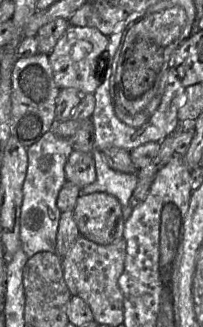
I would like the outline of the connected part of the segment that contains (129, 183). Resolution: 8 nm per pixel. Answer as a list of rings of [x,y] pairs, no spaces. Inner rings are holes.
[[[94,147],[92,156],[96,168],[96,180],[82,188],[83,194],[107,193],[116,197],[122,205],[123,219],[126,221],[134,207],[130,204],[130,198],[137,187],[137,174],[121,173],[110,168],[103,153]]]

